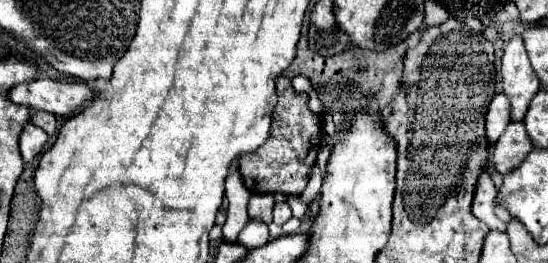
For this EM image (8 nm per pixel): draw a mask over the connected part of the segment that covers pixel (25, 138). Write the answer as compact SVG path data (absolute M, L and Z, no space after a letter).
M27 123L21 137L19 137L19 147L21 147L23 161L25 163L33 161L43 151L47 141L49 141L49 135L41 127L37 127L33 123Z

